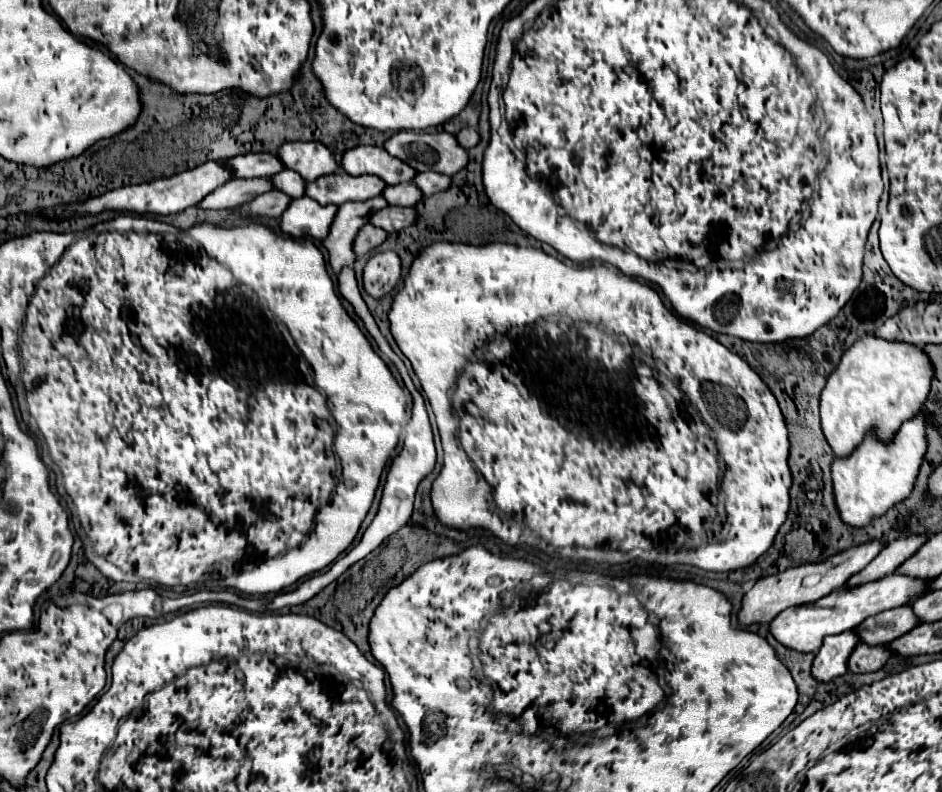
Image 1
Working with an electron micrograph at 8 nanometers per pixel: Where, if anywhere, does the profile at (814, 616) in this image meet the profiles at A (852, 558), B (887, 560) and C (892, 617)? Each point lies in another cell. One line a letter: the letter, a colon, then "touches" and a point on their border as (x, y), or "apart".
A: touches (805, 603)
B: touches (867, 582)
C: touches (879, 611)

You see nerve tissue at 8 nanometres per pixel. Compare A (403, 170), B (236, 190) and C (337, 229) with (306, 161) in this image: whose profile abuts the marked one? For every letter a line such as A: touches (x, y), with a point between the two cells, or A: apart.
A: touches (338, 163)
B: apart
C: apart

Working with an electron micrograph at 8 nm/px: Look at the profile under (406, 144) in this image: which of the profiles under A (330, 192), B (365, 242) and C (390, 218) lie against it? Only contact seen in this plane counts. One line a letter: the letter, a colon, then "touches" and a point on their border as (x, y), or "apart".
A: apart
B: apart
C: apart

